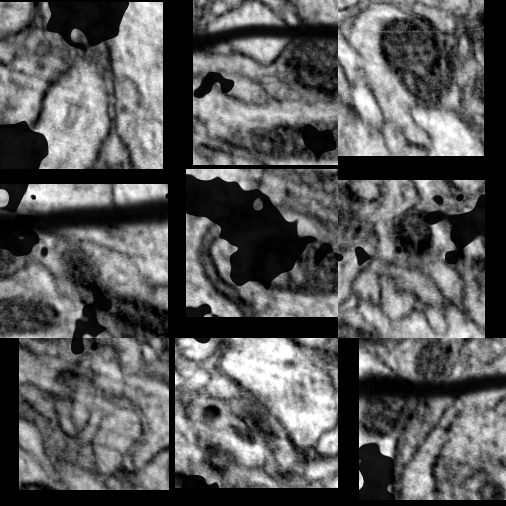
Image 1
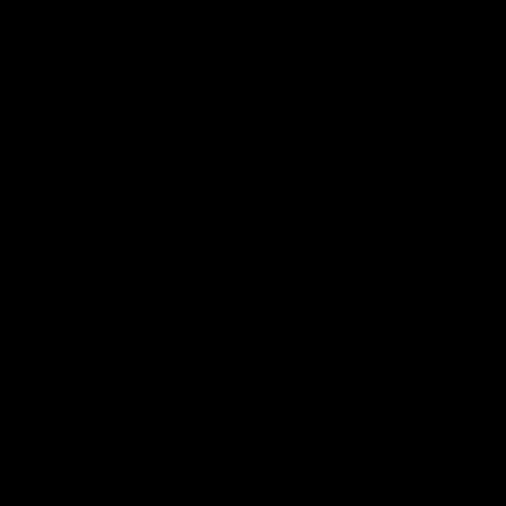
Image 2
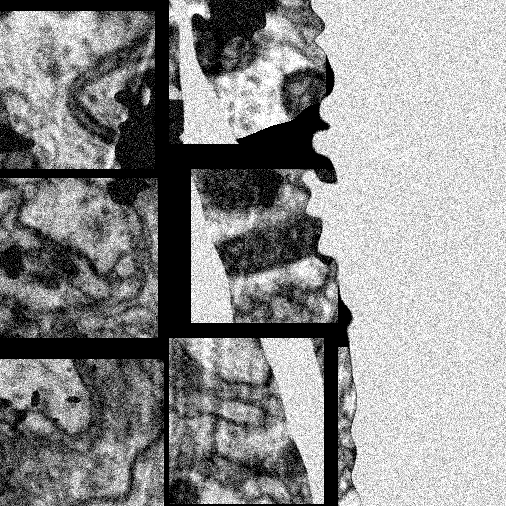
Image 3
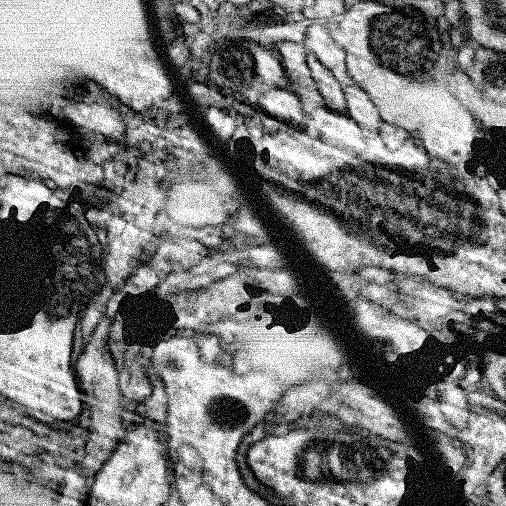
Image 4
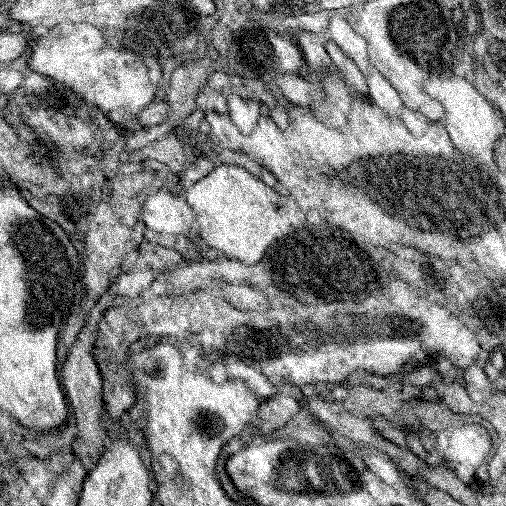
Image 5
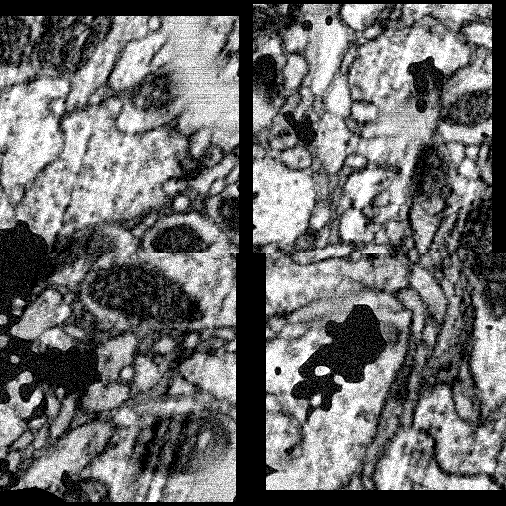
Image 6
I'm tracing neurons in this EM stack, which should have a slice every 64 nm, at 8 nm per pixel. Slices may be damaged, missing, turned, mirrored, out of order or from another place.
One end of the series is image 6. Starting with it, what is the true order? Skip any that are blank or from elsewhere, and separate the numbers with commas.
6, 3, 1, 5, 4

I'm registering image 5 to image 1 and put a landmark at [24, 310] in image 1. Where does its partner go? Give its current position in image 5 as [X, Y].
[380, 321]

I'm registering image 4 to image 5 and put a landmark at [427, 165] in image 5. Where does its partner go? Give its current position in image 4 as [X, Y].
[400, 179]

